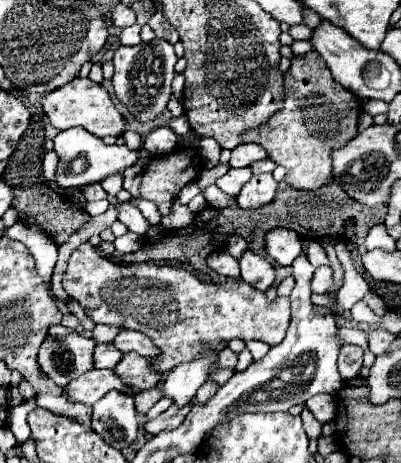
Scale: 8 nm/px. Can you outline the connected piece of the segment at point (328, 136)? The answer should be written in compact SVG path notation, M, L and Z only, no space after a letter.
M316 52L294 56L284 74L284 108L266 124L242 134L242 142L254 142L266 148L268 156L286 168L286 182L298 190L316 190L332 178L330 150L344 146L358 130L360 108L352 106L358 100L350 90L336 82Z

